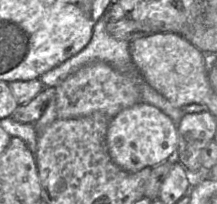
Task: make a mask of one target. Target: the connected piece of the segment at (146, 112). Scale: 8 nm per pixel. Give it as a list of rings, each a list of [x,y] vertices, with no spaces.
[[[139,102],[110,120],[107,129],[109,154],[114,163],[128,172],[138,172],[173,159],[178,148],[178,131],[168,115],[153,105]]]

